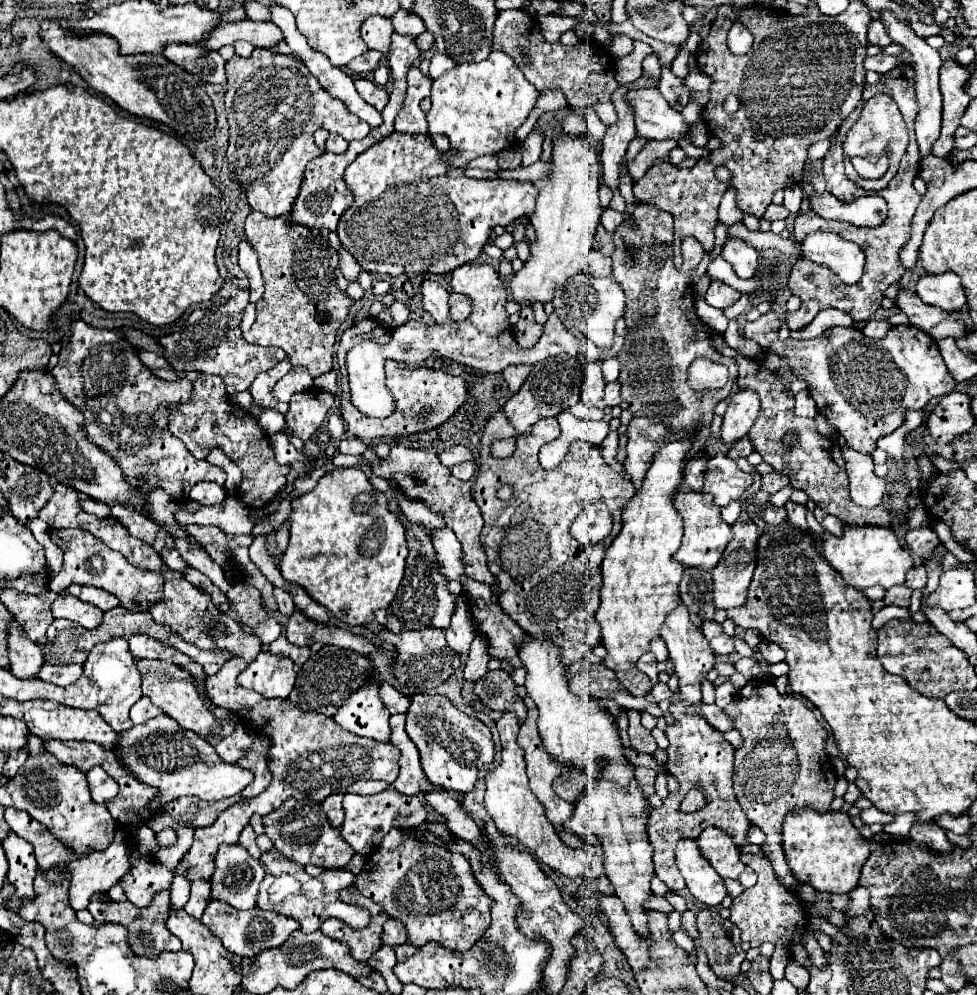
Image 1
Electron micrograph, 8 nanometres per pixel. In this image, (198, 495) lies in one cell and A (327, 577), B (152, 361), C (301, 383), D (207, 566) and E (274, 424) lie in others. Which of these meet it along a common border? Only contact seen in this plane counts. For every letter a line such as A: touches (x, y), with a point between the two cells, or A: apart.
A: apart
B: apart
C: apart
D: apart
E: apart

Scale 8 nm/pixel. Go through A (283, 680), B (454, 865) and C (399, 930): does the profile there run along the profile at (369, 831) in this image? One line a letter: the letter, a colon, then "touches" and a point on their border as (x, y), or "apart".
A: apart
B: touches (389, 831)
C: apart

